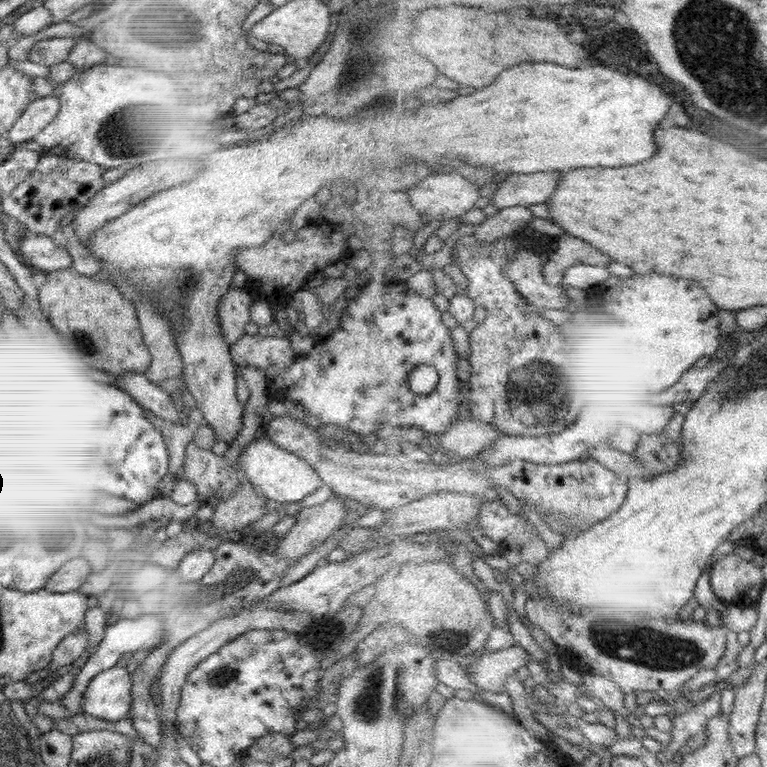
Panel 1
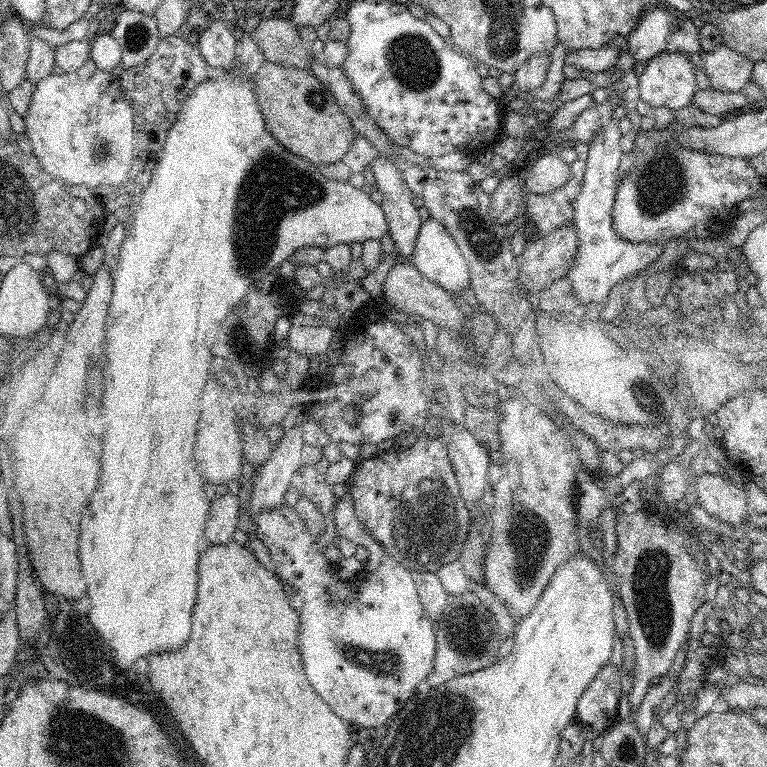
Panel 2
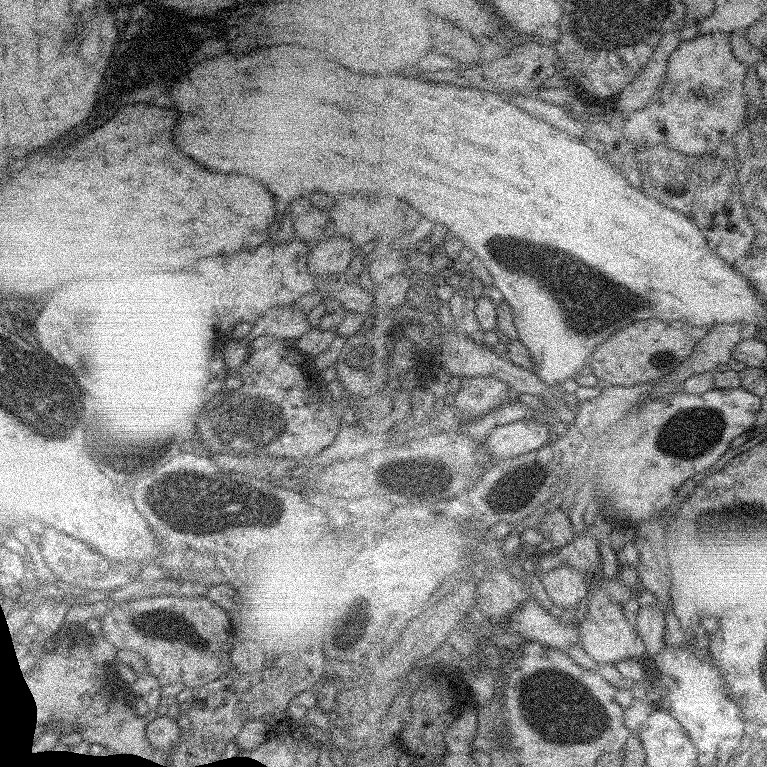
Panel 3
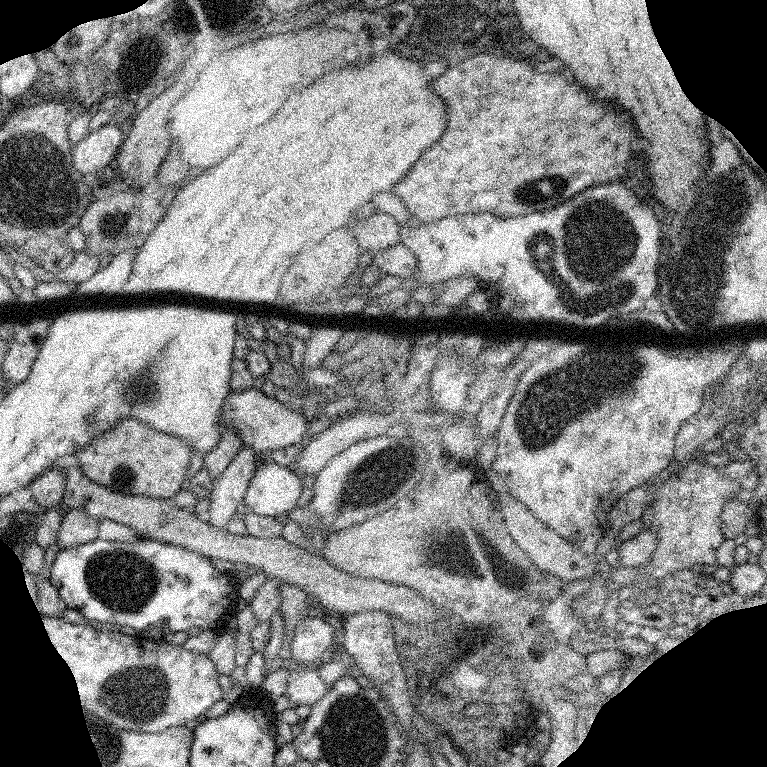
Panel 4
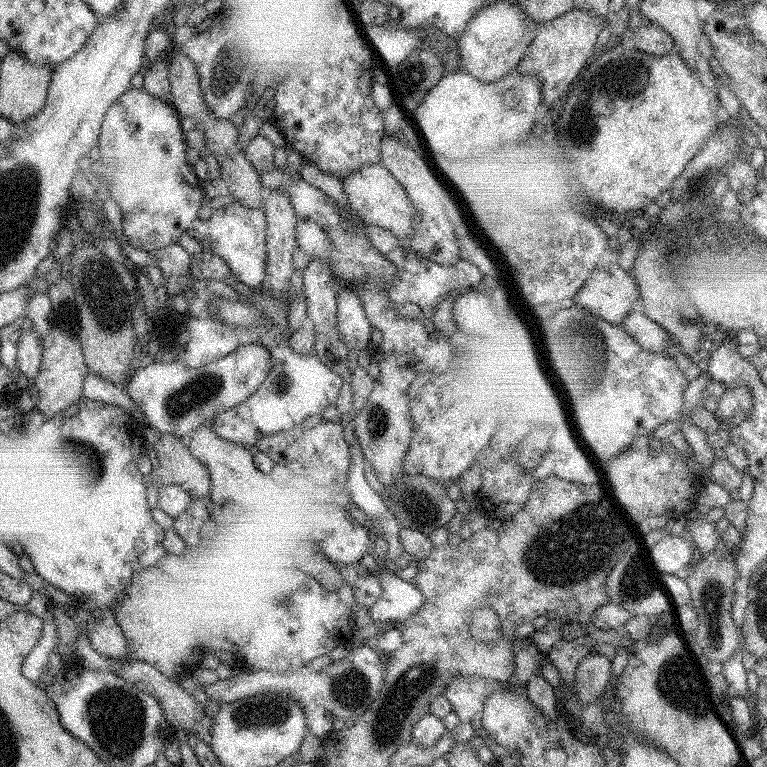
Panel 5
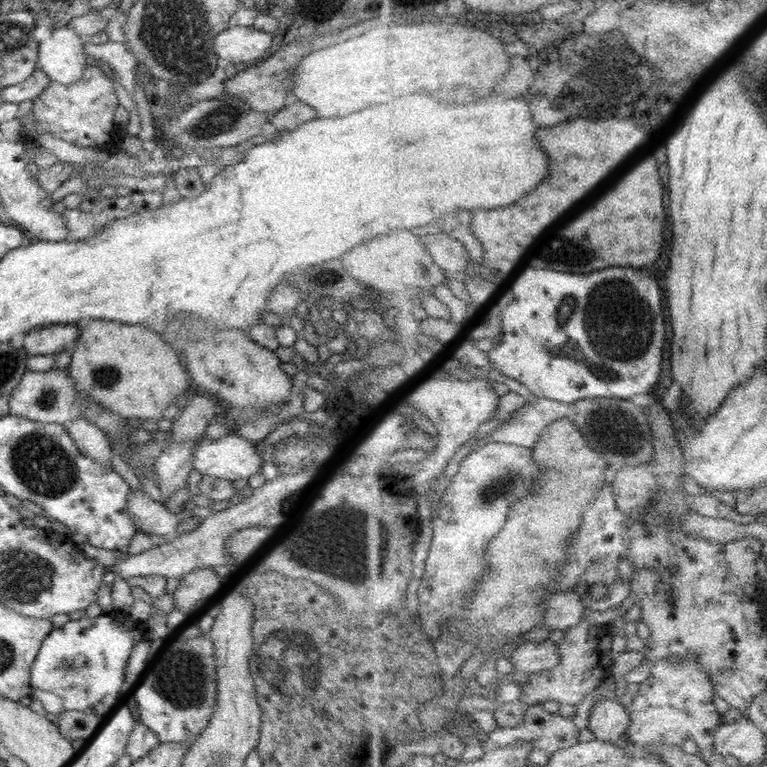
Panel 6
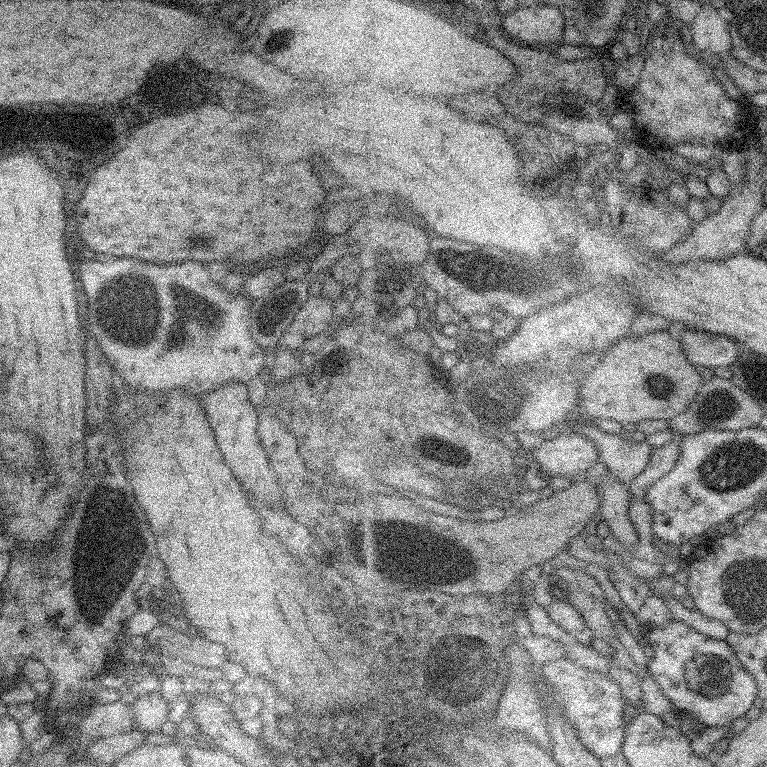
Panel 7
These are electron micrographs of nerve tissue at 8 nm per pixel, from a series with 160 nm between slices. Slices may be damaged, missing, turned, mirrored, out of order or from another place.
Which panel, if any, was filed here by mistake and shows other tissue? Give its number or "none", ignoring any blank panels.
5

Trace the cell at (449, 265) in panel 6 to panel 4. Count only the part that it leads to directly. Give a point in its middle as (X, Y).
(374, 235)

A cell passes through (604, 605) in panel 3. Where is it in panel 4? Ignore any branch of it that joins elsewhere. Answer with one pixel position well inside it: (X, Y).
(306, 687)

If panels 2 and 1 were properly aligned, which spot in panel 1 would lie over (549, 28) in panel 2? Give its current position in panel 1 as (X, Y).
(43, 589)

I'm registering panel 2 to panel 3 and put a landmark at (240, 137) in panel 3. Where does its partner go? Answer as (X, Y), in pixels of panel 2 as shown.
(166, 559)

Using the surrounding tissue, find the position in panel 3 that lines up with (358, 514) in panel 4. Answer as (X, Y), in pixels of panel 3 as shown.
(469, 497)

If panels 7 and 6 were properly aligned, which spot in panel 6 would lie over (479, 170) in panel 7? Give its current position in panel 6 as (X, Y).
(288, 189)

